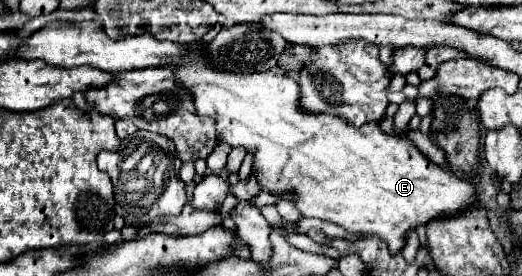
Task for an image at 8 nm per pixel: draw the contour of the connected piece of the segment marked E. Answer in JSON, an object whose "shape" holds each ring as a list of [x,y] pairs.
{"shape":[[[92,20],[74,24],[54,22],[26,38],[24,44],[16,50],[16,56],[24,60],[40,58],[60,68],[88,64],[114,74],[150,66],[176,66],[176,76],[180,84],[194,96],[198,116],[210,116],[216,120],[218,138],[230,146],[246,146],[250,152],[256,150],[252,174],[256,176],[262,188],[268,188],[270,192],[294,192],[294,204],[302,212],[302,216],[334,222],[346,228],[348,232],[366,232],[382,238],[388,244],[392,256],[402,252],[410,230],[428,224],[436,218],[458,216],[460,212],[466,212],[476,206],[478,194],[474,190],[474,184],[430,162],[406,136],[388,136],[380,130],[378,122],[356,128],[336,116],[304,114],[298,110],[298,84],[282,70],[230,74],[216,70],[204,54],[202,46],[198,46],[196,50],[190,48],[192,46],[158,42],[150,34],[124,36],[122,40],[114,42],[104,34],[98,20]]]}

